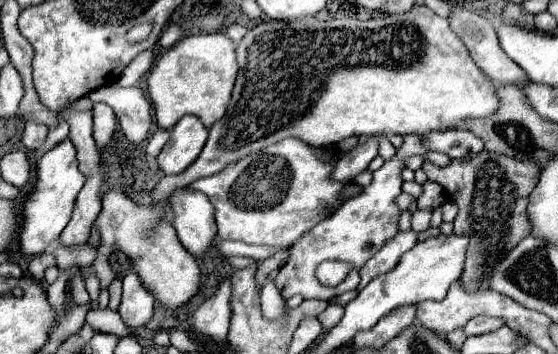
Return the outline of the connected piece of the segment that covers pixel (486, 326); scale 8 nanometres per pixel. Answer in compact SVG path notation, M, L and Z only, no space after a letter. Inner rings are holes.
M473 317L465 327L465 335L471 337L471 335L479 335L479 333L489 333L493 329L499 329L503 327L503 321L501 319L495 319L495 317Z

